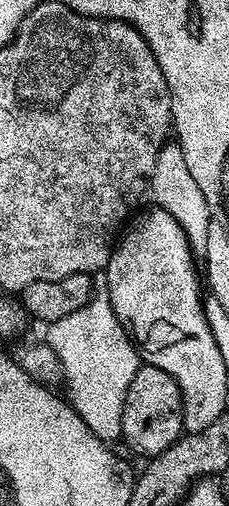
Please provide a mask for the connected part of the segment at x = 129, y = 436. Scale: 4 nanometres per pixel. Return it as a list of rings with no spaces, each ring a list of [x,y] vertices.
[[[142,364],[135,371],[135,375],[127,387],[127,399],[123,403],[123,431],[121,435],[124,444],[129,444],[137,453],[145,453],[146,458],[158,457],[160,453],[167,451],[167,447],[171,447],[171,443],[175,443],[183,436],[184,428],[183,399],[175,379],[159,367]]]

